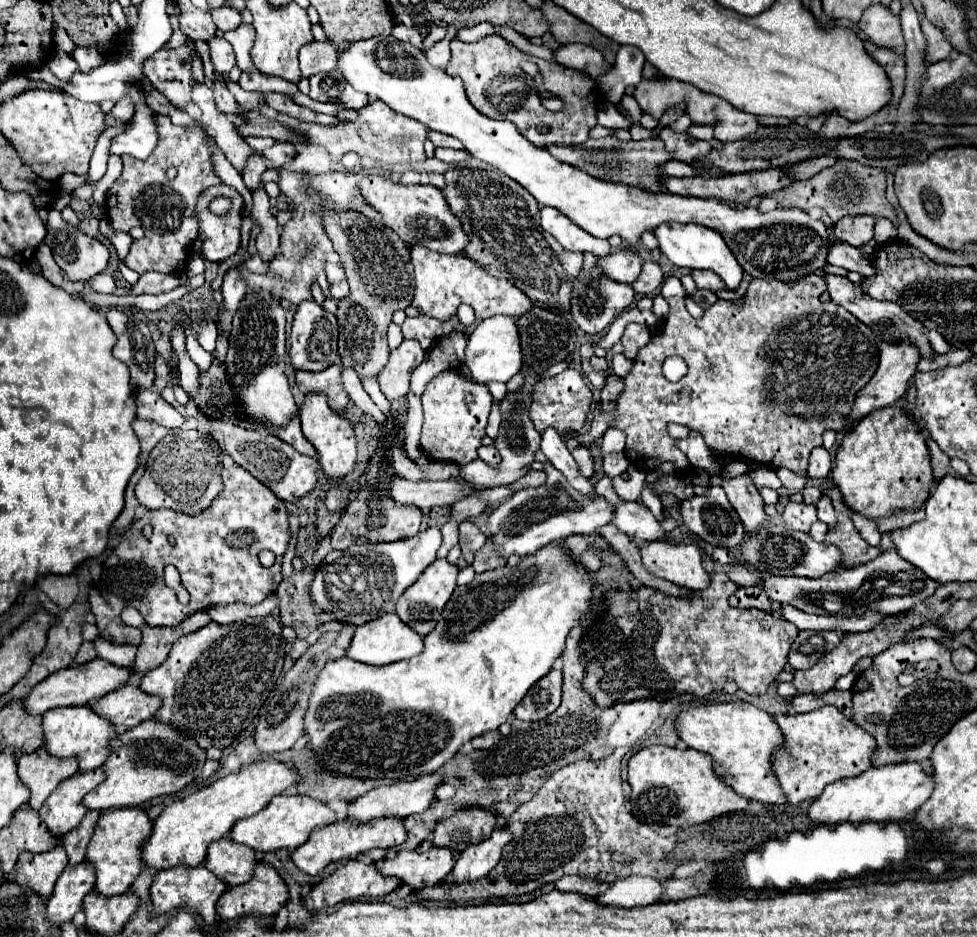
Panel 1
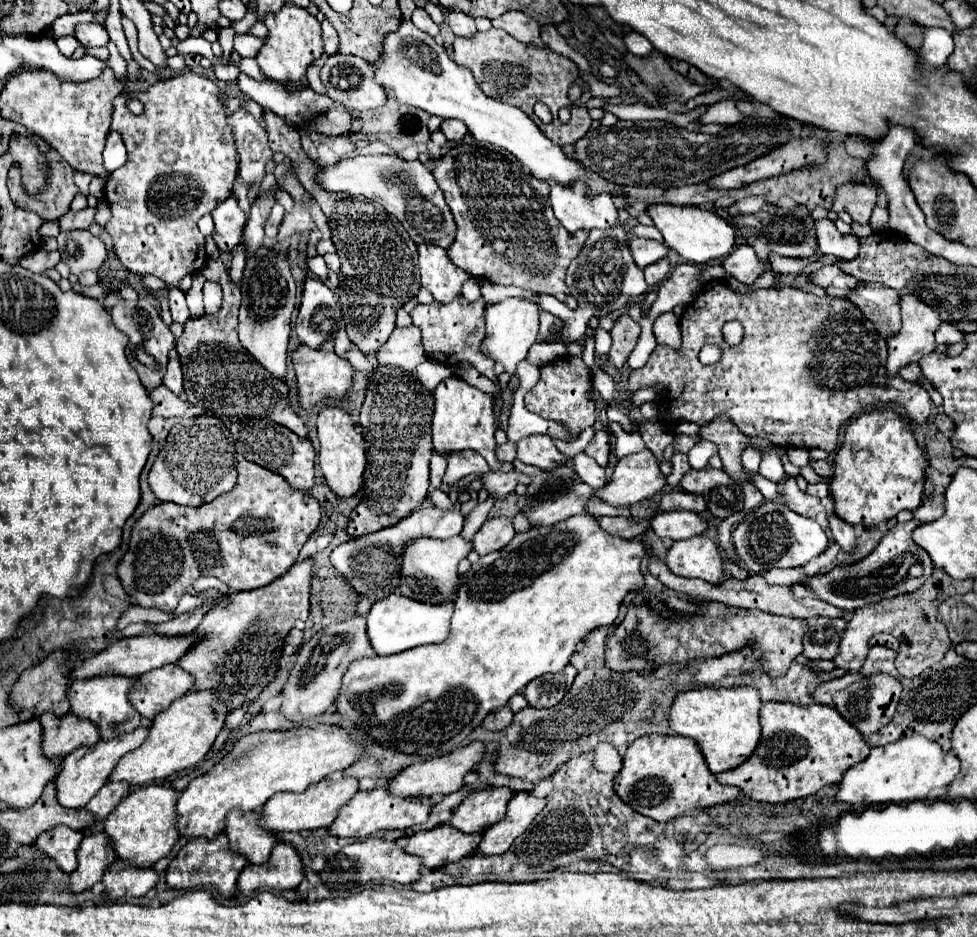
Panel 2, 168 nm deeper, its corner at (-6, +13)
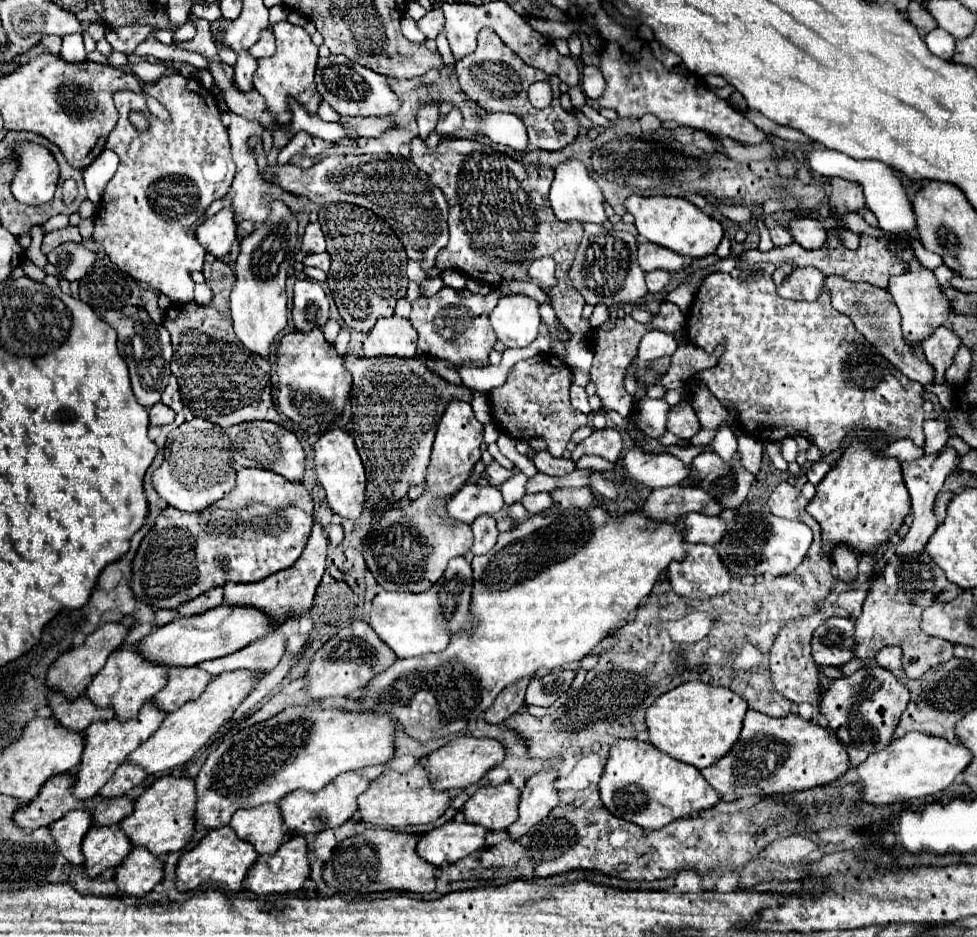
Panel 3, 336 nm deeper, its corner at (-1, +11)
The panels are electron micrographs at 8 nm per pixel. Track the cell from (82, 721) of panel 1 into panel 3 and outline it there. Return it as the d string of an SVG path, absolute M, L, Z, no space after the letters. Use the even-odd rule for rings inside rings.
M134 648L122 650L122 654L110 654L106 660L106 666L94 676L92 684L86 688L86 696L100 708L114 706L116 716L126 720L138 714L142 708L142 702L150 700L158 690L162 690L168 682L168 666L156 664L146 660L142 654L138 654Z

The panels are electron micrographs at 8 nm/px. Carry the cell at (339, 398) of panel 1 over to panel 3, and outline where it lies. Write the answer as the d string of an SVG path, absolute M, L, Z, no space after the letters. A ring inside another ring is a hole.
M320 328L308 332L284 334L276 346L278 374L278 408L292 422L306 426L330 426L342 414L350 396L352 378L344 368L342 356L322 336Z

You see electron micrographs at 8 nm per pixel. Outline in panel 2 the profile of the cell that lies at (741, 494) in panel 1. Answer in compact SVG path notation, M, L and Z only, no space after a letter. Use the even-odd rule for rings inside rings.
M713 420L711 424L701 428L701 438L715 442L719 446L719 458L723 462L723 472L727 472L727 476L743 486L749 480L749 476L743 472L743 464L741 464L741 452L747 448L749 438L745 434L741 434L735 424L731 424L729 420Z

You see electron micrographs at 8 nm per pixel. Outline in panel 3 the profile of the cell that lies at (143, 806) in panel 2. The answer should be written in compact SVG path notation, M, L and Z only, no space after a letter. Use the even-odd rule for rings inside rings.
M186 774L158 778L144 794L136 800L134 812L120 822L122 830L130 836L134 846L146 846L152 854L168 854L182 850L196 834L196 790L194 780Z

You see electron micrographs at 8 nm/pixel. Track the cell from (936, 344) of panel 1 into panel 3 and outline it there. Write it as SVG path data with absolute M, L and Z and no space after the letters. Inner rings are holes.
M944 326L936 328L932 336L922 340L922 350L926 354L926 360L934 366L934 372L936 372L934 374L936 376L934 384L944 384L946 382L944 372L952 364L958 346L960 346L960 338Z

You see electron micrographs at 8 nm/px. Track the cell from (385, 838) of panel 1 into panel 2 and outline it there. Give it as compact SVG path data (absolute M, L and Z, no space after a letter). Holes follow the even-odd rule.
M381 780L377 784L375 790L371 792L357 792L349 804L345 804L335 822L327 828L329 836L337 836L337 838L367 838L375 832L383 832L383 830L407 830L415 824L423 824L429 816L431 810L431 802L429 798L399 798L399 796L391 796L387 790L387 780Z

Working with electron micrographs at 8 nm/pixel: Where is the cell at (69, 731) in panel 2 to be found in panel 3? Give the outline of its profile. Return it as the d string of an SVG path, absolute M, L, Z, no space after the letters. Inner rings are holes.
M54 692L50 698L52 716L66 728L82 732L96 720L110 720L114 718L112 708L98 708L92 704L90 698L78 696L76 700L68 700L62 692Z

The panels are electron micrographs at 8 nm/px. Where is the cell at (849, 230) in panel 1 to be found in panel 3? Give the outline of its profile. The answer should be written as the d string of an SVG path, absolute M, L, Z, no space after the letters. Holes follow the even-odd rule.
M832 178L830 180L830 210L834 214L848 214L858 212L864 208L864 194L862 186L858 182L850 182L844 178Z

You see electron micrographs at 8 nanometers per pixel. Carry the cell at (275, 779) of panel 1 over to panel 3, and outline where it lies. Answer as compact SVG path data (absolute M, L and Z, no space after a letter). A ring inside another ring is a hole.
M286 706L280 714L252 724L210 752L196 776L196 822L208 830L222 828L238 808L278 802L302 788L318 792L338 774L386 764L396 750L396 726L388 714L356 714L340 708Z

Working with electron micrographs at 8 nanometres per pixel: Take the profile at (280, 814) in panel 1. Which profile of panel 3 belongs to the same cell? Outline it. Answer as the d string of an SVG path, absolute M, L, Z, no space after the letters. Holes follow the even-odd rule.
M346 772L346 774L340 774L328 786L324 786L320 792L296 790L294 794L288 794L280 802L284 822L294 834L318 834L326 828L338 828L356 816L356 812L358 812L356 798L368 788L368 784L370 784L370 780L366 780L364 776L360 776L356 772Z

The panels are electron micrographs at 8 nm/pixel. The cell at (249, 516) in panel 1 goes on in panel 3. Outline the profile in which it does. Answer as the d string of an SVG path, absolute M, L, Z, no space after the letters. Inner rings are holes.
M262 468L238 472L234 490L204 512L180 512L168 506L154 528L142 540L132 564L132 590L138 600L154 608L178 608L198 594L224 586L226 582L258 582L278 570L290 568L302 554L312 530L312 498L300 482L290 482L280 474Z

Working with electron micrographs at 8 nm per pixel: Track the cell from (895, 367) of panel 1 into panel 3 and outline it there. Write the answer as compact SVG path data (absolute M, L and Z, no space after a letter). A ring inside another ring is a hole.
M916 230L914 232L904 232L904 234L898 234L898 236L892 236L890 234L890 250L896 250L902 254L902 262L904 262L904 268L906 272L902 276L892 276L890 278L890 284L888 284L888 292L892 294L898 310L900 310L900 316L902 316L902 332L906 336L908 342L922 342L922 338L926 338L926 334L932 334L938 326L942 326L948 316L950 316L950 302L946 298L946 294L942 292L936 276L932 270L928 270L926 266L922 266L918 262L918 258L914 256L910 244L908 244L908 238L918 238Z

